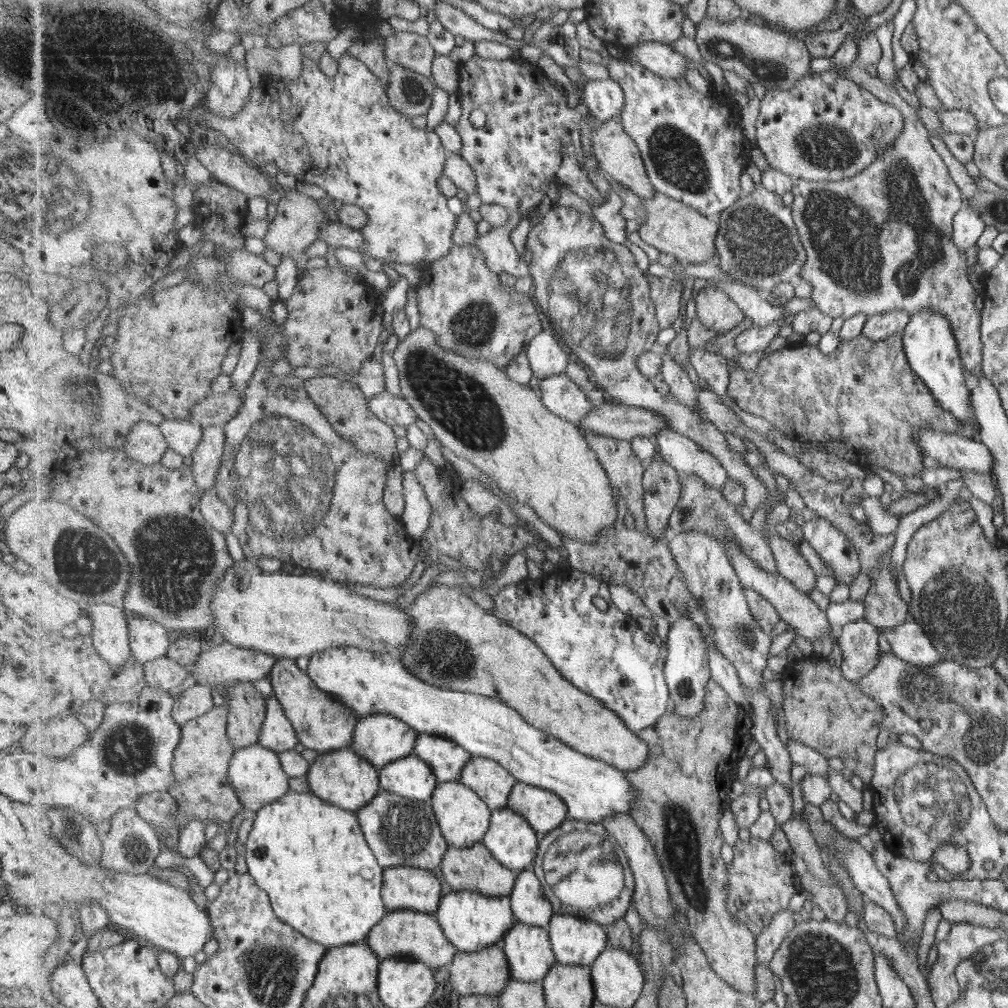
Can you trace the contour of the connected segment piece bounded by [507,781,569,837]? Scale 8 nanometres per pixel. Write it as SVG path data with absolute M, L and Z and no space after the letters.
M521 781L513 787L507 808L520 813L542 837L569 818L567 805L557 793Z

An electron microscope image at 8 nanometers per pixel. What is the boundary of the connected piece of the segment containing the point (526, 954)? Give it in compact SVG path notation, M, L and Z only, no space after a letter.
M515 922L501 941L512 979L541 982L557 962L549 928Z

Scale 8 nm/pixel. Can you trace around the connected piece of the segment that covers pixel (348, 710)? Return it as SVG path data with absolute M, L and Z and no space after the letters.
M279 659L272 668L270 682L275 696L299 734L300 742L318 754L351 747L359 716L353 708L340 703L329 692L313 682L307 670L301 670L295 659Z

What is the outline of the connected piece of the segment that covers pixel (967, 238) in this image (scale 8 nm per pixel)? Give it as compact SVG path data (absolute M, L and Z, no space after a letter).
M961 206L952 219L952 242L961 250L976 244L985 224L977 210L971 206Z

